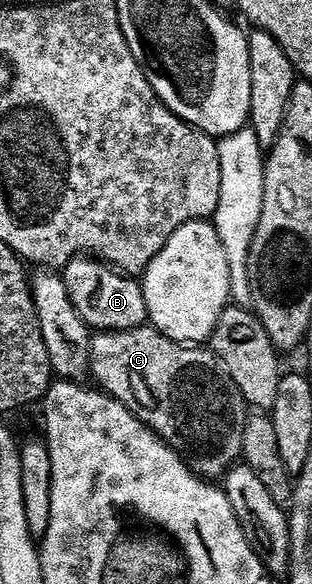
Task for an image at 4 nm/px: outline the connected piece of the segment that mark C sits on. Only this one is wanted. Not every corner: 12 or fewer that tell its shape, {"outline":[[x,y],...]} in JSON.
{"outline":[[152,326],[93,336],[91,374],[200,475],[251,415],[212,347]]}

